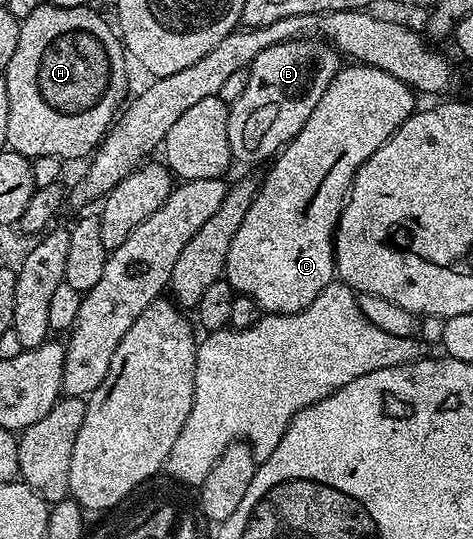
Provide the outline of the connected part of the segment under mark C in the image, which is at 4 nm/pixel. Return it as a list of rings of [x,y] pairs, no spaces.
[[[342,66],[338,70],[337,76],[331,81],[331,85],[327,85],[323,97],[319,97],[319,105],[315,105],[311,117],[307,117],[303,129],[289,144],[282,147],[276,158],[272,160],[271,166],[273,168],[266,173],[265,180],[263,178],[260,180],[257,196],[253,199],[251,209],[247,209],[247,217],[243,217],[243,225],[239,225],[239,233],[235,233],[235,241],[231,241],[231,253],[227,253],[224,279],[233,286],[236,294],[251,297],[257,302],[262,312],[270,315],[290,315],[307,309],[307,305],[311,305],[311,301],[315,301],[315,297],[319,297],[319,293],[323,293],[323,289],[327,289],[327,285],[334,282],[333,237],[337,233],[337,222],[341,216],[341,208],[344,207],[349,189],[353,185],[353,178],[357,175],[357,170],[367,161],[367,157],[371,157],[371,153],[375,153],[375,149],[379,149],[379,145],[386,143],[399,129],[399,125],[403,125],[403,121],[407,121],[413,116],[413,112],[418,106],[418,96],[413,88],[408,87],[403,81],[399,81],[399,77],[391,77],[391,73],[387,73],[378,67],[349,66],[353,67]]]

